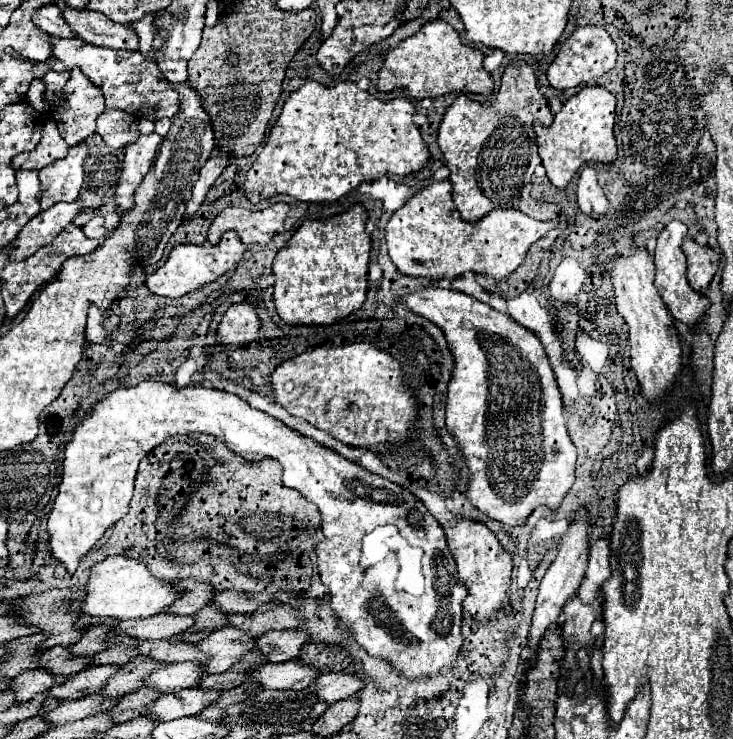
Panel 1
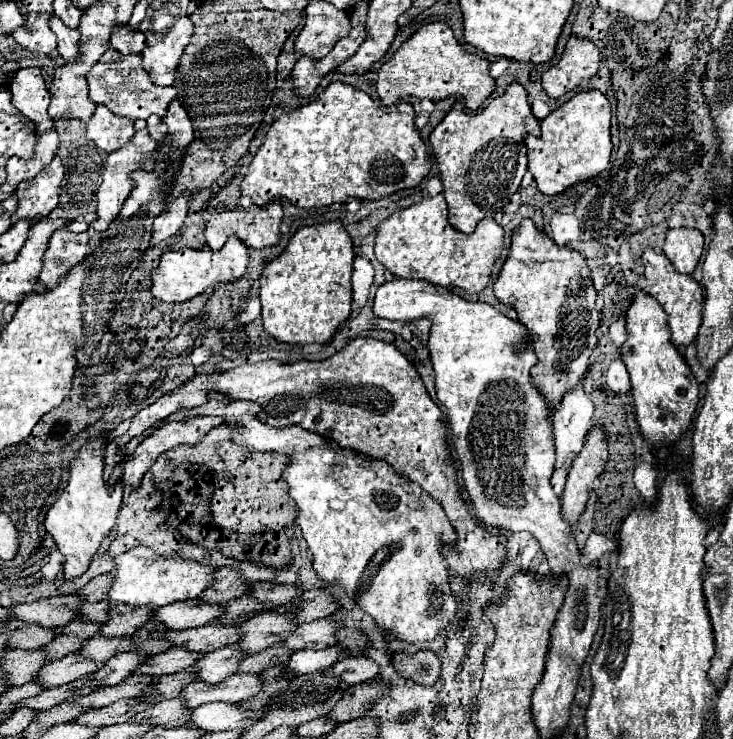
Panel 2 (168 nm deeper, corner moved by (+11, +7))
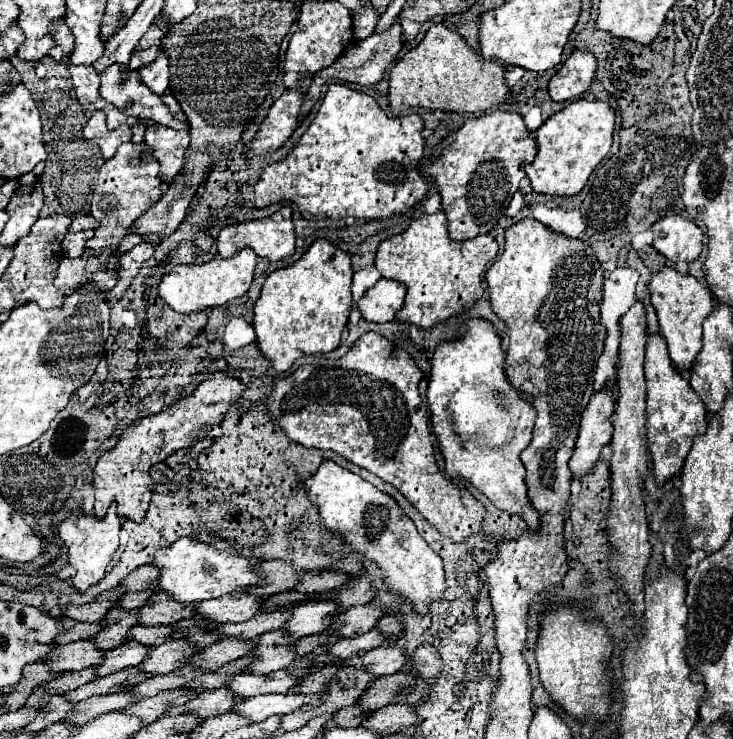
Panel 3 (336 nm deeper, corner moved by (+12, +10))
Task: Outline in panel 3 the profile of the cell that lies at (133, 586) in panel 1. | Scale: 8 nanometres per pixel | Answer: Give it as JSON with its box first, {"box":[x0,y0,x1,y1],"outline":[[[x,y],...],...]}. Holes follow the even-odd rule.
{"box":[154,537,262,603],"outline":[[[180,537],[172,547],[160,549],[154,559],[154,565],[162,569],[162,575],[156,581],[158,589],[182,603],[200,603],[256,585],[262,579],[262,573],[252,571],[256,563],[258,559],[254,557],[238,555],[232,549],[216,549],[214,545],[192,537]]]}

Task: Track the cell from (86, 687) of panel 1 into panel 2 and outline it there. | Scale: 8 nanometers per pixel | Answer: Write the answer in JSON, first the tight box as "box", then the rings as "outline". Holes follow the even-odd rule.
{"box":[91,652,143,686],"outline":[[[123,652],[123,654],[115,654],[113,658],[109,658],[97,672],[91,674],[91,680],[97,680],[99,686],[113,686],[119,680],[123,680],[125,676],[133,674],[133,670],[143,662],[143,658],[135,652]]]}

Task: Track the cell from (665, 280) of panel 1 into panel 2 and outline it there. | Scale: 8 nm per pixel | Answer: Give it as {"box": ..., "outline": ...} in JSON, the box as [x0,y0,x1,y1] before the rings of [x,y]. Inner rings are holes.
{"box":[643,248,703,346],"outline":[[[653,248],[643,250],[643,266],[645,266],[645,278],[649,282],[649,294],[663,306],[667,312],[667,326],[671,330],[671,342],[675,346],[689,346],[697,330],[701,326],[701,304],[703,304],[703,290],[691,276],[681,276],[671,266],[669,258],[665,254],[657,254]]]}

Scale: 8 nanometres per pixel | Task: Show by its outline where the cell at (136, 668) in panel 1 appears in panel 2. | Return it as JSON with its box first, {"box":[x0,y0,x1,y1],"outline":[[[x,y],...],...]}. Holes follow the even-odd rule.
{"box":[135,648,199,676],"outline":[[[169,648],[161,654],[149,656],[147,662],[141,662],[135,674],[151,674],[151,676],[175,674],[175,672],[187,670],[197,658],[199,658],[199,652],[191,652],[185,648]]]}

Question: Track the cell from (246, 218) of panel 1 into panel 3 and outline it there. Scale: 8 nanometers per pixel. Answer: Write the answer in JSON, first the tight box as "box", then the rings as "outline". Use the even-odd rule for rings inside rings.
{"box":[216,205,296,261],"outline":[[[284,205],[280,211],[276,211],[274,215],[266,217],[266,219],[256,219],[256,221],[248,221],[248,223],[240,223],[240,225],[228,225],[220,231],[216,245],[218,245],[220,257],[232,257],[240,249],[250,247],[260,257],[266,257],[270,261],[288,259],[296,251],[296,233],[294,233],[294,223],[292,223],[292,209],[288,205]]]}

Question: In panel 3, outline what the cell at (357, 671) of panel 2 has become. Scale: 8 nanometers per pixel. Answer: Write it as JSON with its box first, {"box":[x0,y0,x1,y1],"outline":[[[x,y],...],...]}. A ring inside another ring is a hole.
{"box":[362,647,408,677],"outline":[[[376,647],[362,657],[362,667],[376,677],[382,677],[398,673],[404,667],[406,659],[408,655],[400,647]]]}

